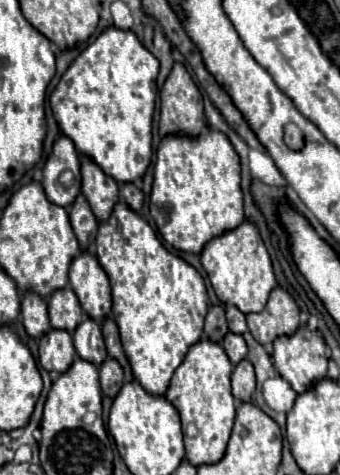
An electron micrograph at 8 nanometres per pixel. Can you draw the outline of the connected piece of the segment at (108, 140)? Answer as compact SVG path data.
M106 28L66 70L50 96L52 114L80 154L96 162L116 182L134 182L144 176L152 156L152 114L156 104L158 60L140 44L134 32Z

